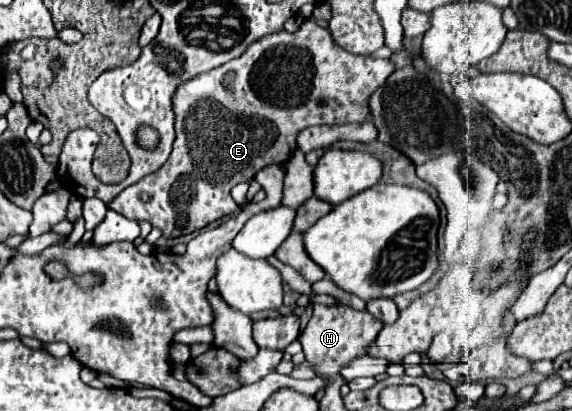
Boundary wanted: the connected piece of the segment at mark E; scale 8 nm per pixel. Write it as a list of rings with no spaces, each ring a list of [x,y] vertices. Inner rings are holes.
[[[306,19],[294,33],[278,31],[274,35],[266,35],[266,39],[250,43],[238,59],[208,71],[210,75],[200,75],[196,81],[186,81],[177,88],[172,99],[176,138],[168,161],[158,171],[126,187],[108,207],[128,219],[148,221],[152,227],[158,227],[164,237],[188,235],[220,217],[232,215],[238,205],[234,203],[230,189],[240,181],[248,181],[260,169],[272,165],[260,161],[288,161],[296,151],[298,131],[306,127],[358,123],[368,119],[368,97],[392,71],[394,65],[390,59],[372,59],[344,51],[332,41],[330,31],[318,27],[312,19]],[[320,99],[328,99],[328,107],[320,107]]]

